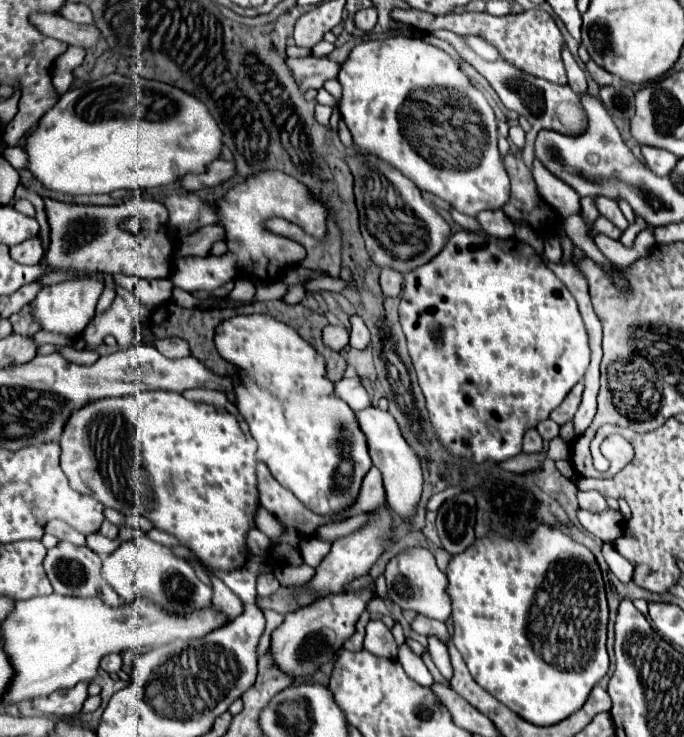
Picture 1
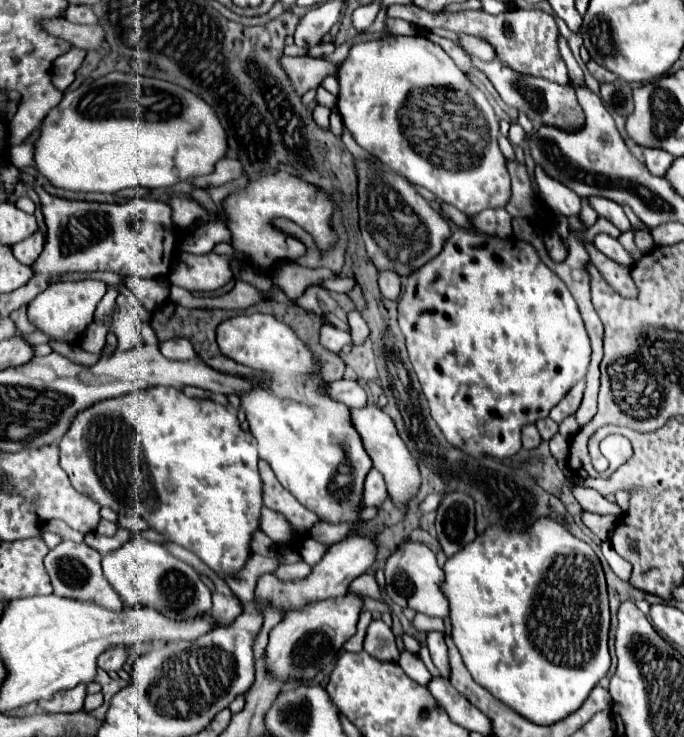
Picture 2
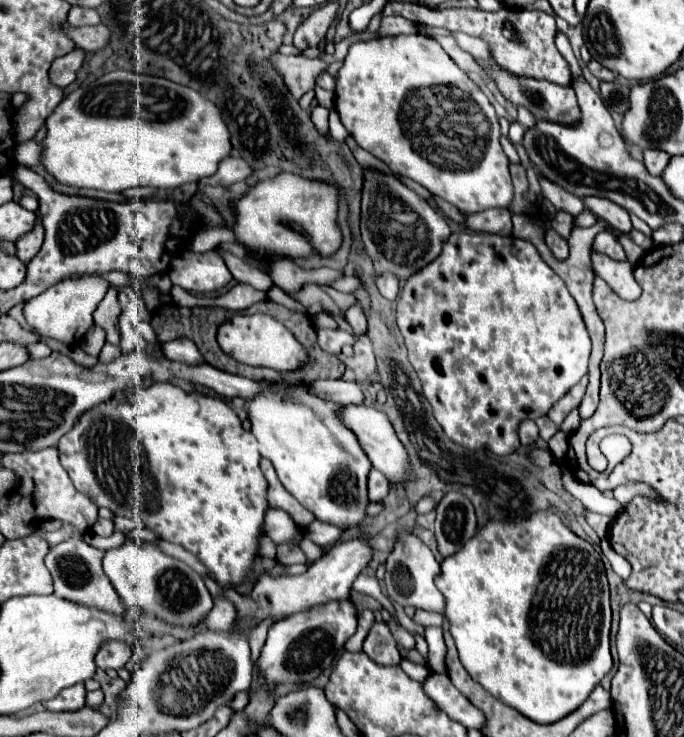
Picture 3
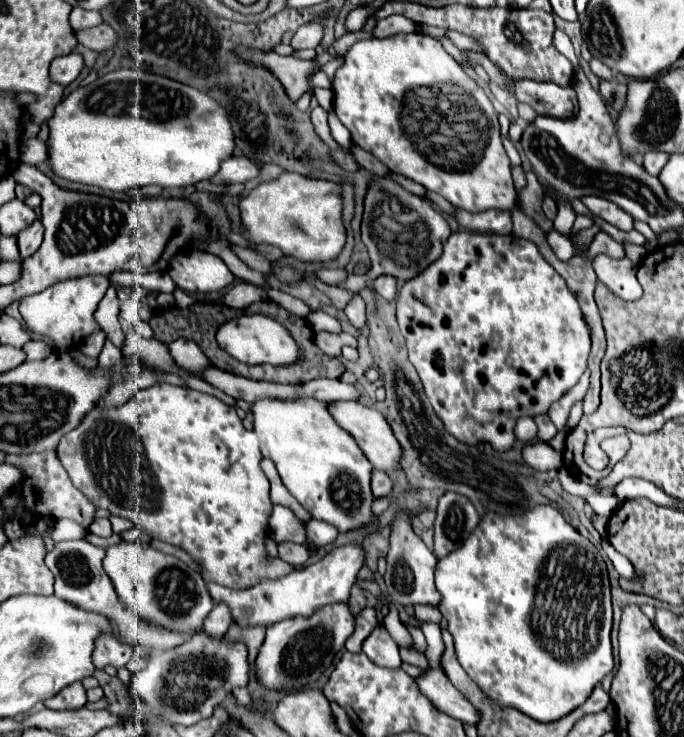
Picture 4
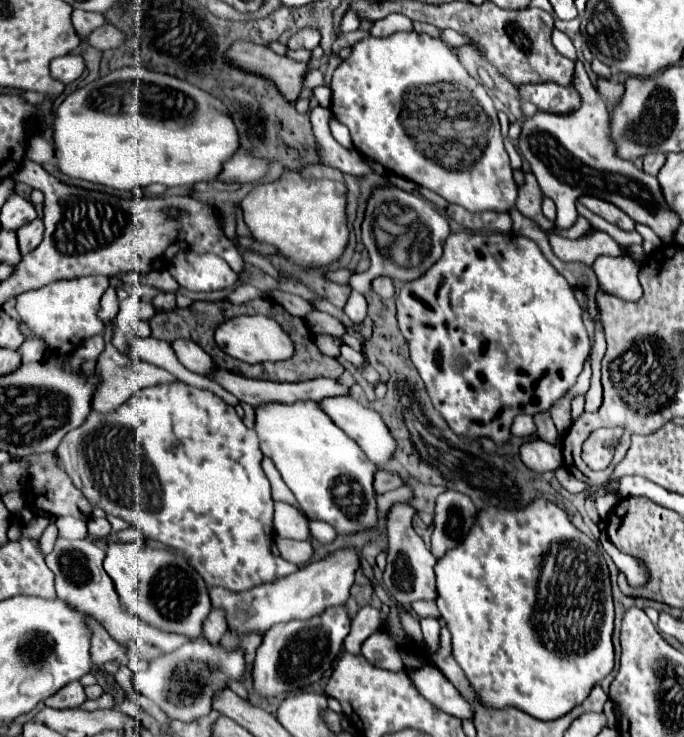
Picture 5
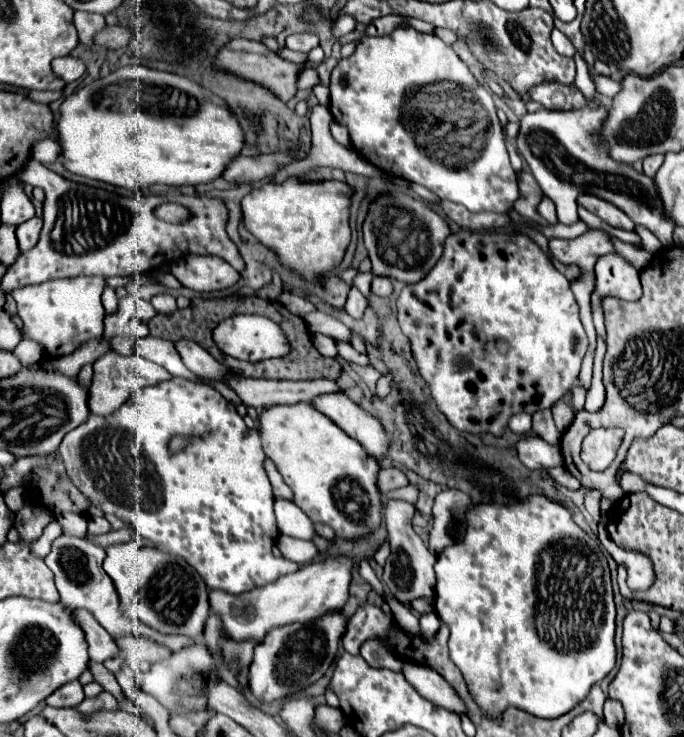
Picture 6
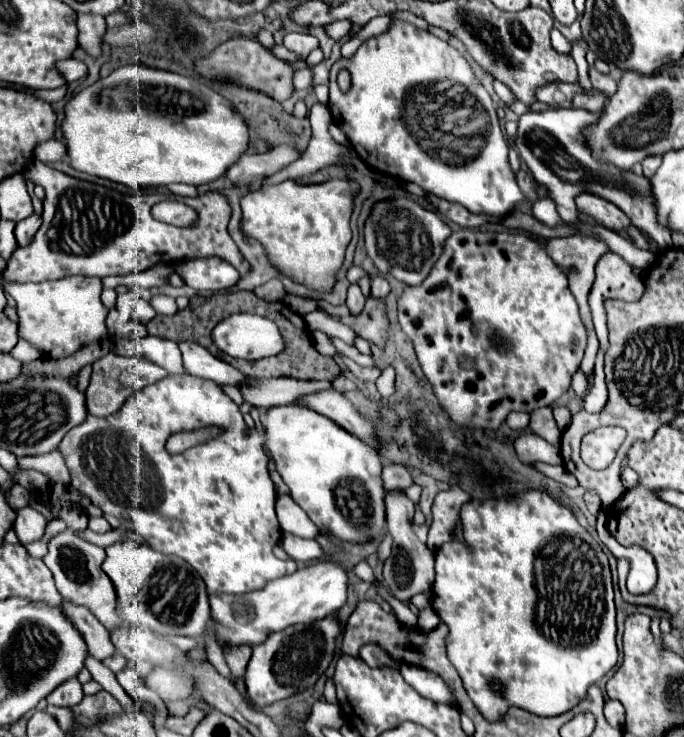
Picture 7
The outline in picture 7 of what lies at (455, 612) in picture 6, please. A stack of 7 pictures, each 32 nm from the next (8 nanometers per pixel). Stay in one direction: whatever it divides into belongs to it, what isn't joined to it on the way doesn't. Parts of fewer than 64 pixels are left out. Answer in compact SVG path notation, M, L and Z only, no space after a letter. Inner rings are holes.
M530 490L510 500L470 500L462 508L462 524L464 524L464 540L466 544L452 540L444 544L436 552L436 582L432 588L432 608L440 616L440 620L450 628L446 646L448 658L460 672L464 680L464 688L480 714L486 720L500 720L510 706L518 706L530 714L538 714L542 718L560 716L572 710L588 692L592 684L596 684L602 676L606 676L618 660L618 648L614 642L616 636L616 608L614 608L614 592L612 592L612 578L608 568L608 558L602 552L598 540L594 540L574 518L572 510L550 498L546 492ZM498 682L502 686L500 692L492 690L492 684Z

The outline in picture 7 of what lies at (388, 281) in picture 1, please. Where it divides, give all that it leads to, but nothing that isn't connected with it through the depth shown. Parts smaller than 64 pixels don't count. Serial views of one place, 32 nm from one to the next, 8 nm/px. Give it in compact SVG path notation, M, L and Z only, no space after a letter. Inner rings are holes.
M374 276L374 278L372 278L372 296L380 300L380 298L386 298L388 292L390 292L388 280L382 278L382 276Z

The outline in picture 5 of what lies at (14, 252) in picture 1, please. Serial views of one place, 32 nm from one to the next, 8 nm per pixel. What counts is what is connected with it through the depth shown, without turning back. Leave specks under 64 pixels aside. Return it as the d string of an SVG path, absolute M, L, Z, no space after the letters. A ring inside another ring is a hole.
M36 218L32 220L30 224L22 226L16 234L18 234L18 246L20 246L20 252L22 256L26 256L28 252L32 252L40 240L42 240L42 232L44 232L44 226L42 226L42 220Z

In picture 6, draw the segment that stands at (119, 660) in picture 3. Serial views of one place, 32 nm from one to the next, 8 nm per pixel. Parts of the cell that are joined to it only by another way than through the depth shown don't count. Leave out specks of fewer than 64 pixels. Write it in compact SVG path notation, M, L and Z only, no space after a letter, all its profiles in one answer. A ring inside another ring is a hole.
M72 610L76 612L76 620L80 622L82 630L86 632L88 638L88 646L90 646L90 658L94 662L104 662L108 658L116 658L122 656L120 648L116 648L114 638L96 622L96 618L84 610Z

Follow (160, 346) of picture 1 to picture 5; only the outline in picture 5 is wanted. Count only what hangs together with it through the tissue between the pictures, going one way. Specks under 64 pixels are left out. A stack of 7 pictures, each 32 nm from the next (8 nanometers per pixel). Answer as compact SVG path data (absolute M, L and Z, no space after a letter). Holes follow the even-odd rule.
M178 339L171 345L179 361L188 370L192 370L196 374L202 374L202 376L216 370L216 364L212 362L212 358L196 342Z

